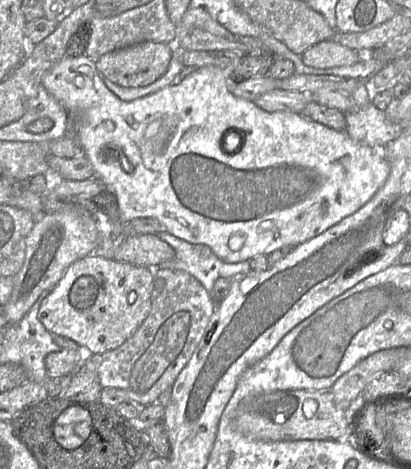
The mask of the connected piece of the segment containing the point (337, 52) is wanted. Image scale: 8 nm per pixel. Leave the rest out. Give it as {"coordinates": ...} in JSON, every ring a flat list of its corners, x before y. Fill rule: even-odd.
{"coordinates":[[332,40,313,45,301,57,306,66,319,69,351,66,360,61,360,53]]}

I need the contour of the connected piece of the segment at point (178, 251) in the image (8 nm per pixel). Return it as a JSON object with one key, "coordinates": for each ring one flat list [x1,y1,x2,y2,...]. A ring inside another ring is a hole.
{"coordinates":[[166,230,158,233,158,236,165,241,169,246,171,246,175,255,174,258,170,261,167,261,158,267,164,267,169,269,177,269,186,271,189,274,193,275,209,292,212,290,215,282,219,278,230,278,235,279,239,276,244,276,250,273,250,264,248,261,228,263,220,259,210,247,203,244,193,244,188,241,185,241]]}

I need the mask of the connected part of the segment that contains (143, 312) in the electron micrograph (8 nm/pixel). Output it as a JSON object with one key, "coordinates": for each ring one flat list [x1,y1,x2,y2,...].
{"coordinates":[[89,255,71,264,41,302,38,319,54,335,68,338,87,354,103,354,121,346,151,309,154,269]]}

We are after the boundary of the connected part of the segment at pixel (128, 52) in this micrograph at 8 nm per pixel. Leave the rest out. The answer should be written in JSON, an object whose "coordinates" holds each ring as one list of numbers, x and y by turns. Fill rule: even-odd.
{"coordinates":[[142,42,102,55,95,66,99,74,126,88,145,87,162,77,171,62,168,44]]}

